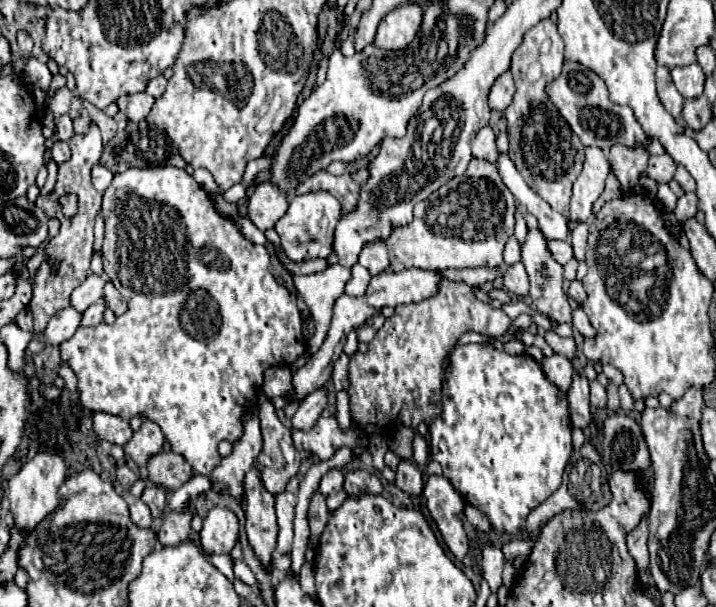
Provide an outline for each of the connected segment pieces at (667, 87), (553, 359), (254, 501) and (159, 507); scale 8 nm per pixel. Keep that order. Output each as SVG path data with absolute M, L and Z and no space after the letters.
M657 67L657 93L663 103L663 107L671 113L675 121L681 121L681 109L683 109L683 97L675 89L669 69L667 67Z
M553 353L551 357L543 357L541 369L545 371L547 379L549 379L551 383L555 383L563 393L569 389L571 377L573 377L573 373L575 373L575 367L573 367L573 363L571 363L569 359L565 359L563 355L559 357L557 353Z
M253 467L245 477L245 501L247 501L247 539L251 549L263 567L271 567L275 543L277 543L277 519L275 497L265 491L259 471Z
M149 485L145 487L143 495L141 495L141 501L151 509L151 517L157 519L163 515L165 511L165 503L167 503L167 497L165 497L165 491L161 487L155 487L155 485Z

